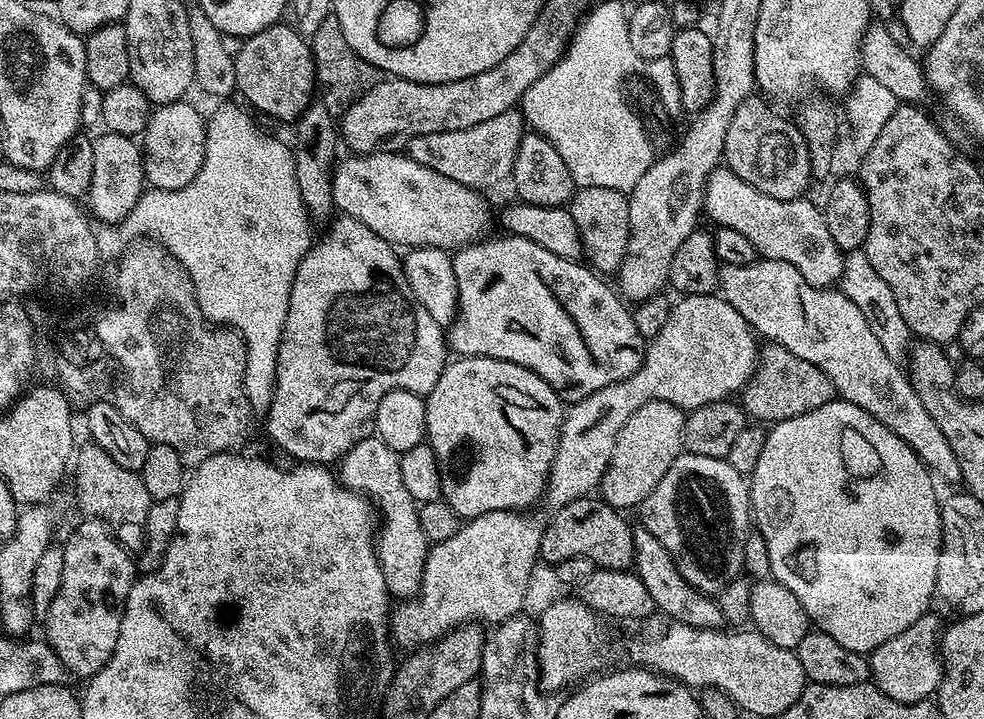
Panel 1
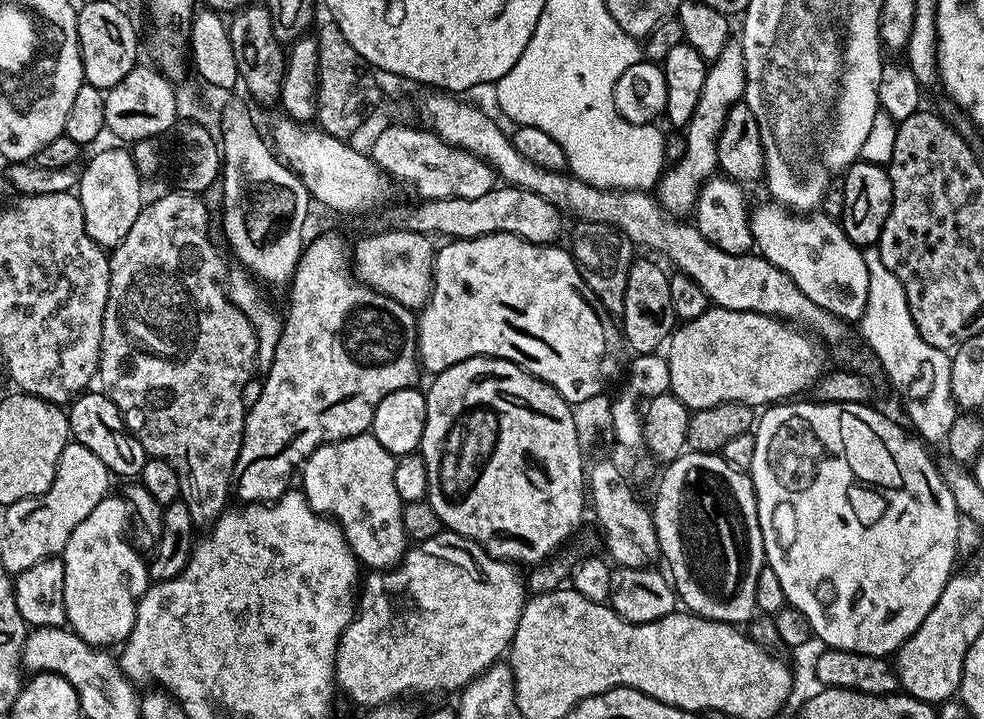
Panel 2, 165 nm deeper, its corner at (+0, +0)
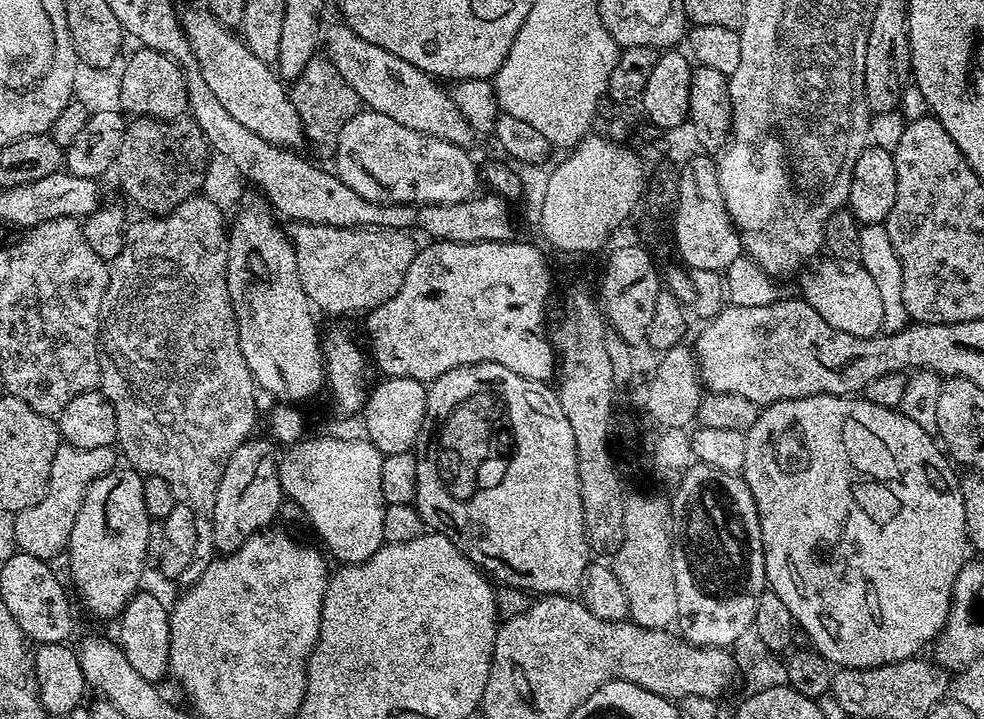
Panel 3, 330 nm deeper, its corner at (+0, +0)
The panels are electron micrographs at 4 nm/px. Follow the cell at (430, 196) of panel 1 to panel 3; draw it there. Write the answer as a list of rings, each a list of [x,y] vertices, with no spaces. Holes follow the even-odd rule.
[[[207,10],[188,13],[185,11],[182,16],[182,23],[188,44],[196,56],[198,66],[202,70],[202,76],[206,78],[206,86],[210,86],[210,90],[214,90],[218,102],[222,102],[222,106],[226,106],[226,111],[237,122],[242,122],[242,126],[246,126],[246,130],[254,130],[254,134],[258,134],[258,138],[276,144],[280,148],[299,149],[299,144],[305,143],[304,127],[301,126],[298,114],[294,110],[292,97],[286,91],[285,81],[280,79],[274,71],[273,65],[267,60],[258,59],[235,31],[218,23],[211,12]]]

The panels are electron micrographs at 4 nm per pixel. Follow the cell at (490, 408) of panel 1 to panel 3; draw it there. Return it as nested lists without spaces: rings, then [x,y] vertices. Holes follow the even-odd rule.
[[[463,364],[460,368],[442,374],[431,381],[426,388],[426,440],[428,449],[417,459],[418,482],[416,483],[416,509],[422,514],[425,525],[446,537],[457,550],[471,560],[477,568],[485,573],[497,576],[497,581],[512,584],[533,594],[549,596],[567,596],[575,593],[583,585],[584,575],[590,563],[588,536],[584,532],[584,511],[582,510],[582,494],[578,482],[578,454],[574,446],[574,429],[570,426],[570,418],[566,418],[566,410],[562,410],[562,402],[555,387],[542,380],[531,380],[522,374],[514,374],[514,370],[506,370],[501,364]]]

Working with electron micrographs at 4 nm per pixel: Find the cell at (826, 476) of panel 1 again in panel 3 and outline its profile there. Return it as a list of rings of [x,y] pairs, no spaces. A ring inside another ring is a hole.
[[[807,396],[801,400],[779,400],[777,404],[767,405],[761,411],[758,422],[754,422],[746,435],[748,445],[742,477],[756,499],[760,516],[766,584],[774,594],[778,594],[778,598],[782,598],[782,602],[786,602],[793,621],[810,634],[812,648],[833,666],[876,668],[880,664],[896,664],[900,660],[913,659],[924,643],[927,645],[935,641],[948,620],[952,587],[960,567],[966,562],[966,518],[962,514],[962,494],[958,472],[955,472],[957,469],[950,463],[933,433],[922,430],[918,422],[910,422],[910,418],[906,418],[903,412],[874,406],[863,398]]]

